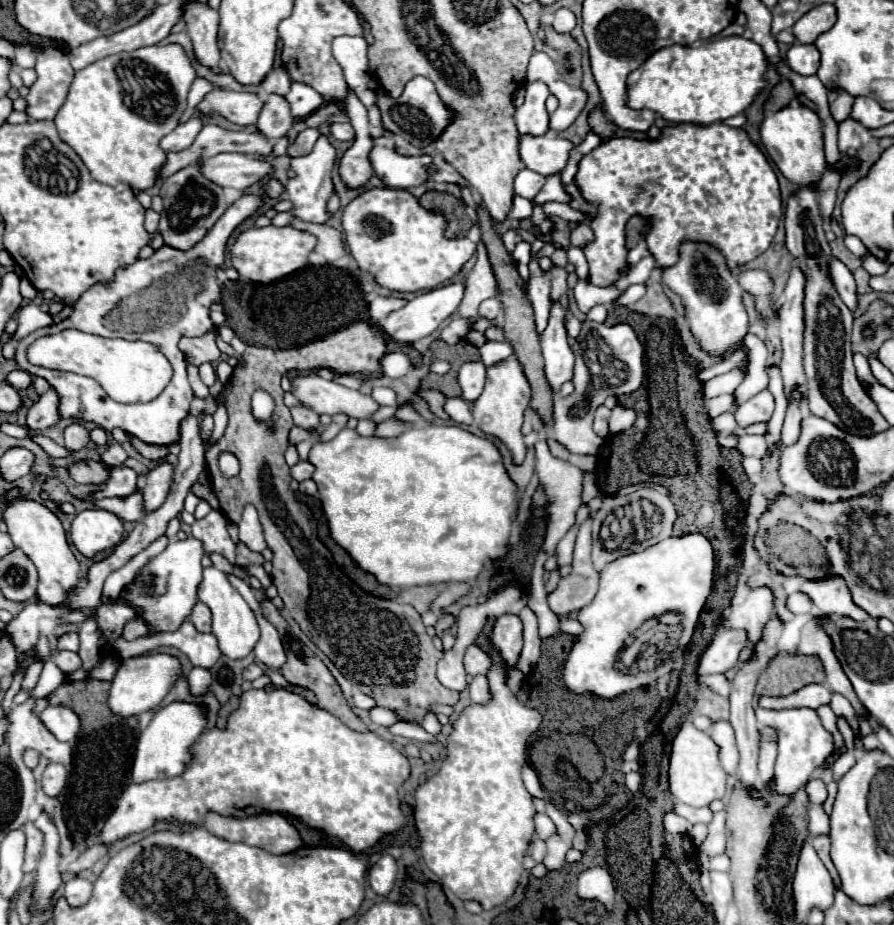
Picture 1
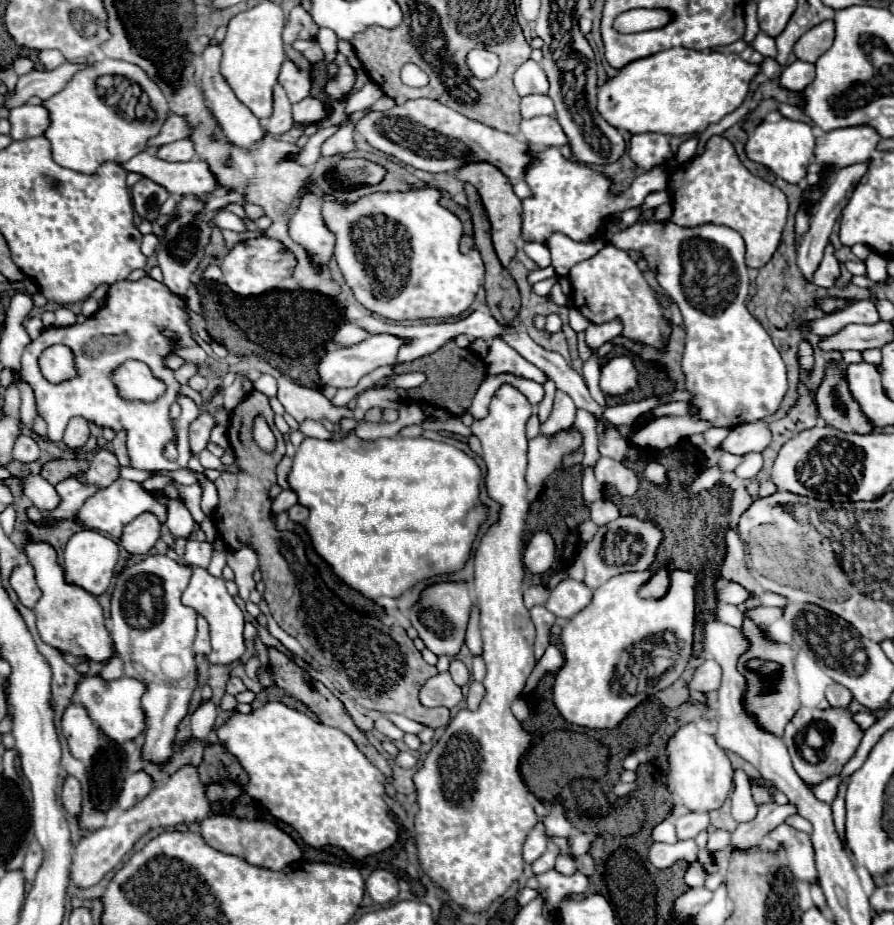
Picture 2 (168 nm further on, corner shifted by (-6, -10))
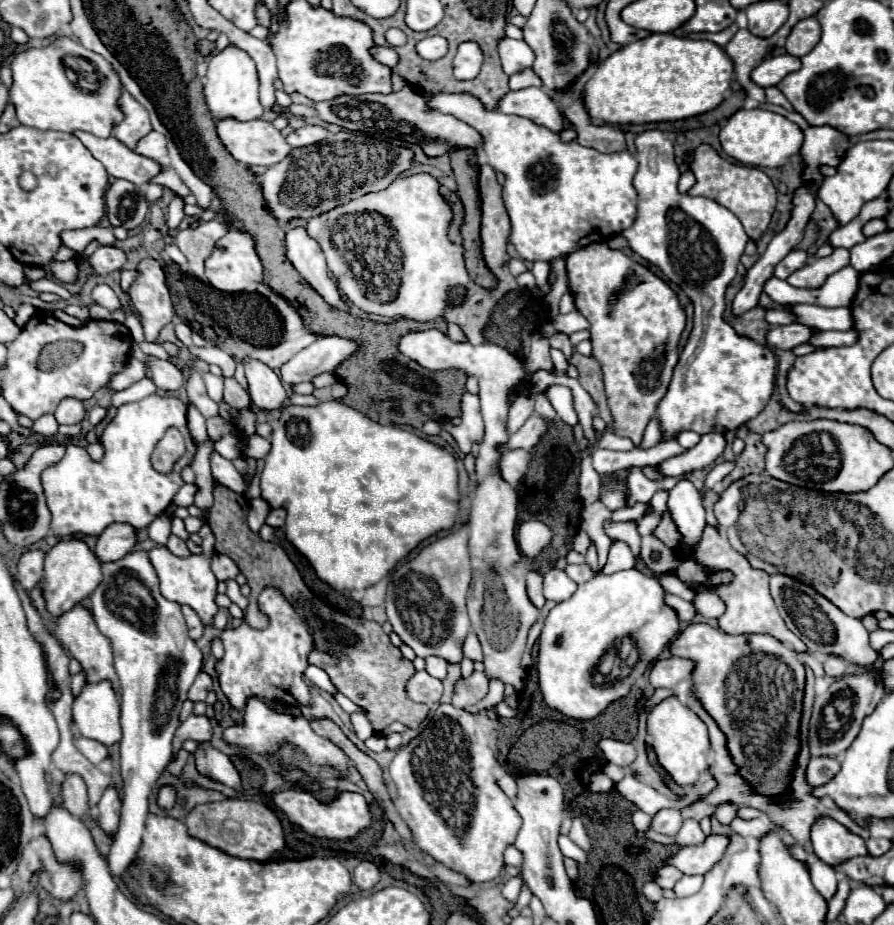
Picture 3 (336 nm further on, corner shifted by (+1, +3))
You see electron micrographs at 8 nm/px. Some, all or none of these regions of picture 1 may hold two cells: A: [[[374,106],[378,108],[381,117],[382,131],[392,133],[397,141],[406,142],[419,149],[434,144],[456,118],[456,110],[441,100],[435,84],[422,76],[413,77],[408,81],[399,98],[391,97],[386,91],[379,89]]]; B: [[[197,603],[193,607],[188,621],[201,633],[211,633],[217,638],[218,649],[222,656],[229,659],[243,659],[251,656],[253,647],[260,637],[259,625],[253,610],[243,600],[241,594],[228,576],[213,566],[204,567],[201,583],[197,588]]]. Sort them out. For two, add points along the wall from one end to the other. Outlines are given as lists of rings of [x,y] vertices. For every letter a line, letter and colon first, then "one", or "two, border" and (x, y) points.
A: one
B: two, border (198, 600), (208, 608), (211, 614), (211, 632)

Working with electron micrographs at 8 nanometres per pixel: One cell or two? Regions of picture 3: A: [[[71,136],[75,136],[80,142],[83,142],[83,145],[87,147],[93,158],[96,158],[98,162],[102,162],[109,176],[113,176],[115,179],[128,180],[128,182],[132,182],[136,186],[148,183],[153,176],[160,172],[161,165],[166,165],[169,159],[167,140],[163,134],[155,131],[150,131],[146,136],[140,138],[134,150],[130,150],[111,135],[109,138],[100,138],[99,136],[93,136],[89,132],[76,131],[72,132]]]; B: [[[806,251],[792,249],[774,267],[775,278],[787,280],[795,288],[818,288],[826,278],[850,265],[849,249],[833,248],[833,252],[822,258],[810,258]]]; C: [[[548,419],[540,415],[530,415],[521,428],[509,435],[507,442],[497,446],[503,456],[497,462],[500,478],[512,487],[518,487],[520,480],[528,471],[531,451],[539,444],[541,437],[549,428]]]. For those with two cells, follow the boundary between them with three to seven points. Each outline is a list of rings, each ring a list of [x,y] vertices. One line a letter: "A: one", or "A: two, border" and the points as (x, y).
A: two, border (133, 151), (150, 157), (160, 165)
B: two, border (810, 258), (798, 268), (787, 279)
C: two, border (530, 451), (514, 449), (503, 453)

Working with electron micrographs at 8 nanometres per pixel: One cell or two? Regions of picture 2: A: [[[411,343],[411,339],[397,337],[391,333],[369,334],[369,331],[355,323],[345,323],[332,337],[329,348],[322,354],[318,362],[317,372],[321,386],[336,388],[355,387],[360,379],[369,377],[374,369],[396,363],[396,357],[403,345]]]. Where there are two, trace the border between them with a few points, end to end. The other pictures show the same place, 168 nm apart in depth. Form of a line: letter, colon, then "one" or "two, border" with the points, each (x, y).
A: two, border (370, 335), (361, 342), (349, 346), (329, 347)

